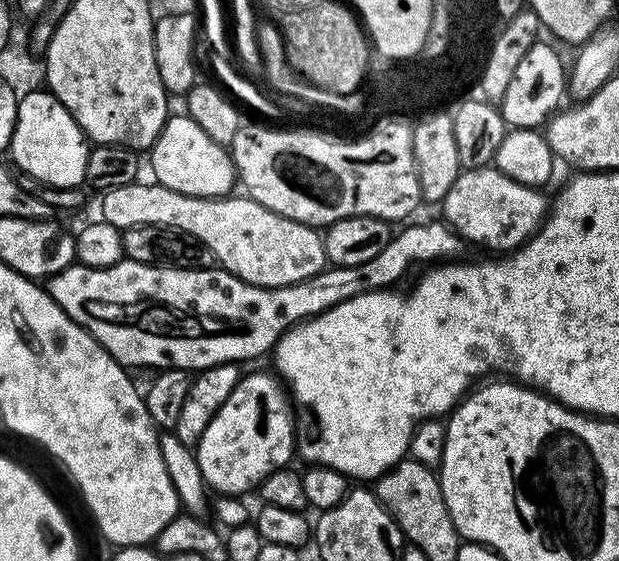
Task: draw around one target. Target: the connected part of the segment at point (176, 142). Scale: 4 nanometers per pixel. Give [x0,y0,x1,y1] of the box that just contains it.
[149,115,237,197]

